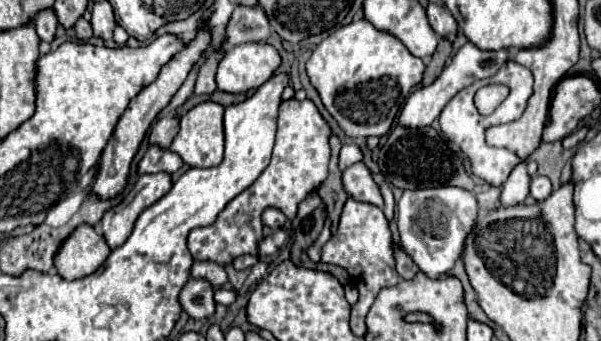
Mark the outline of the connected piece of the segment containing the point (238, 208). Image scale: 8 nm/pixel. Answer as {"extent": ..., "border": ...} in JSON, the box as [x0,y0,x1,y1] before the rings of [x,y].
{"extent":[188,100,332,266],"border":[[[284,100],[280,104],[278,116],[278,132],[274,154],[268,168],[260,174],[260,178],[240,192],[216,218],[214,224],[204,228],[194,228],[188,234],[188,250],[196,262],[218,262],[222,266],[232,264],[234,258],[252,254],[260,256],[260,242],[262,242],[262,212],[266,208],[276,208],[286,216],[296,216],[298,204],[314,192],[328,176],[328,162],[330,162],[330,140],[332,130],[328,122],[322,118],[318,108],[312,100]]]}

